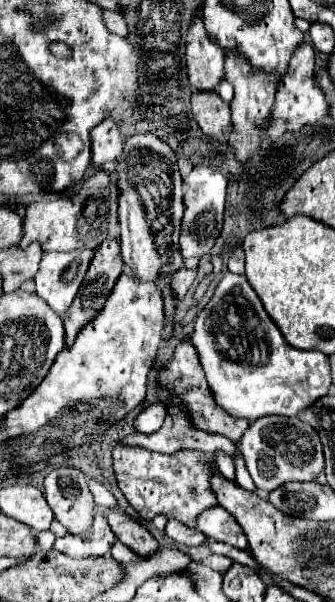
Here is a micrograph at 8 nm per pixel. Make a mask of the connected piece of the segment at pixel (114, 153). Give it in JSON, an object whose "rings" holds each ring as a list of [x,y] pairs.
{"rings":[[[106,118],[96,128],[92,128],[90,140],[92,140],[92,162],[96,166],[120,158],[124,140],[120,136],[120,128],[112,120]]]}

